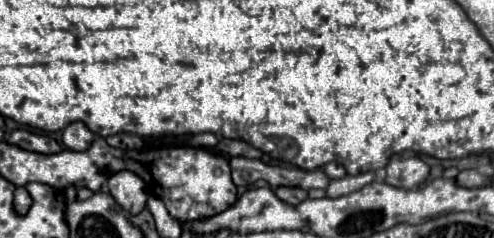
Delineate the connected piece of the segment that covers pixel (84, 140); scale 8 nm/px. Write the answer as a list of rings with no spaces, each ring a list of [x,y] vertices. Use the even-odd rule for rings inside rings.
[[[69,123],[63,131],[63,143],[71,151],[87,151],[93,143],[93,133],[87,129],[85,123]]]

